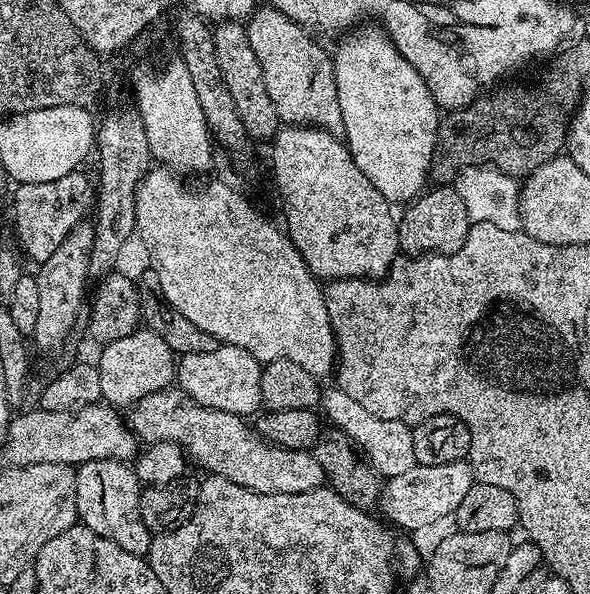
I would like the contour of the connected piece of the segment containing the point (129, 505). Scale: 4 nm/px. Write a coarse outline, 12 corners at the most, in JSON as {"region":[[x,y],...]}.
{"region":[[120,459],[74,480],[81,526],[149,556],[143,488]]}

